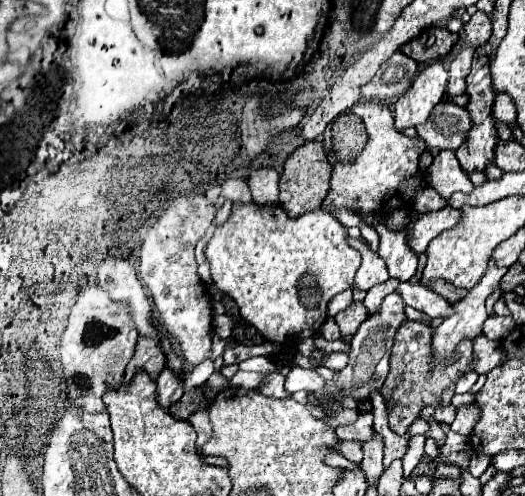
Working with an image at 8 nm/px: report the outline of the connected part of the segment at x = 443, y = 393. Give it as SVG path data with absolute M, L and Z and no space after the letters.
M405 321L403 327L397 331L395 335L395 345L393 345L393 353L391 353L391 371L389 377L381 389L385 399L395 399L395 407L389 411L389 427L391 431L395 431L397 435L405 435L409 425L421 415L423 407L443 407L449 405L451 397L453 397L453 387L455 381L459 379L459 375L463 375L465 371L469 371L469 363L471 363L471 353L473 353L473 341L463 341L459 345L459 353L461 353L461 361L447 365L445 369L437 369L431 365L433 361L433 351L431 351L431 337L433 337L433 329L423 325L423 323L413 323L413 321Z

